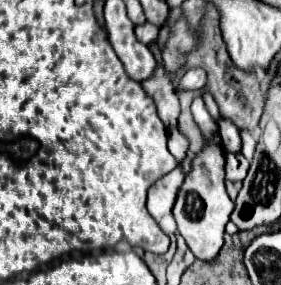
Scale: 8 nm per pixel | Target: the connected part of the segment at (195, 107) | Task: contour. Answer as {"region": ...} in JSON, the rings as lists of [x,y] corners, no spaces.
{"region":[[[196,96],[192,100],[192,116],[196,120],[196,124],[200,126],[200,130],[204,132],[204,136],[210,140],[210,144],[202,150],[202,154],[194,160],[192,172],[186,176],[176,204],[174,204],[174,218],[178,224],[178,232],[182,234],[182,238],[186,240],[190,252],[200,258],[200,260],[214,260],[216,254],[220,252],[222,244],[224,244],[224,226],[230,220],[230,214],[234,210],[232,200],[226,194],[226,186],[224,186],[224,150],[220,146],[220,138],[218,138],[218,126],[214,124],[214,120],[210,118],[204,102],[200,96]]]}

